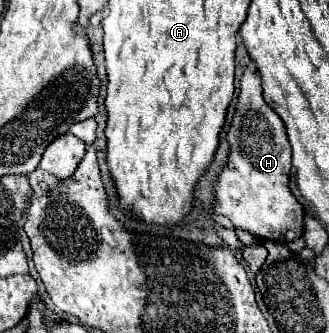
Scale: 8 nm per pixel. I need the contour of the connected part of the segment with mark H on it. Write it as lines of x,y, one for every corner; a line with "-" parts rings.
248,66
240,80
240,96
234,110
234,120
228,128
226,140
230,146
228,160
224,168
220,170
216,182
214,182
214,212
224,214
236,228
248,230
252,236
260,240
272,240
272,242
292,242
302,236
304,232
304,208
302,204
292,196
288,188
288,174
290,174
290,142
286,136
284,122
280,116
264,102
262,98
262,84
260,74
256,68

